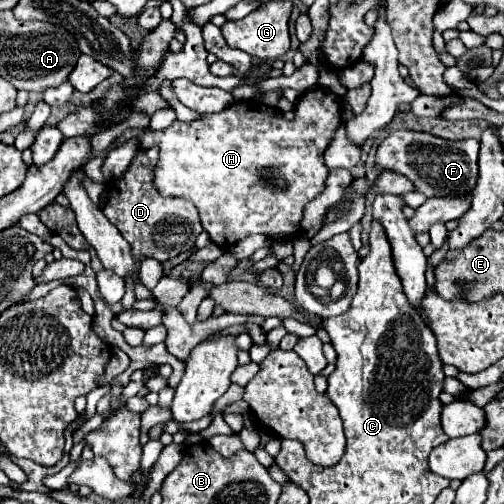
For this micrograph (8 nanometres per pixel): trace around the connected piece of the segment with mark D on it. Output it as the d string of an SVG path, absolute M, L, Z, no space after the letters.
M157 146L137 152L127 172L121 178L111 178L107 182L103 200L103 214L109 218L109 222L113 222L119 228L123 238L131 244L131 254L137 266L141 264L143 258L155 258L165 262L185 250L191 250L195 246L199 232L203 230L193 202L173 196L165 198L157 192L153 184L153 170L157 162Z

